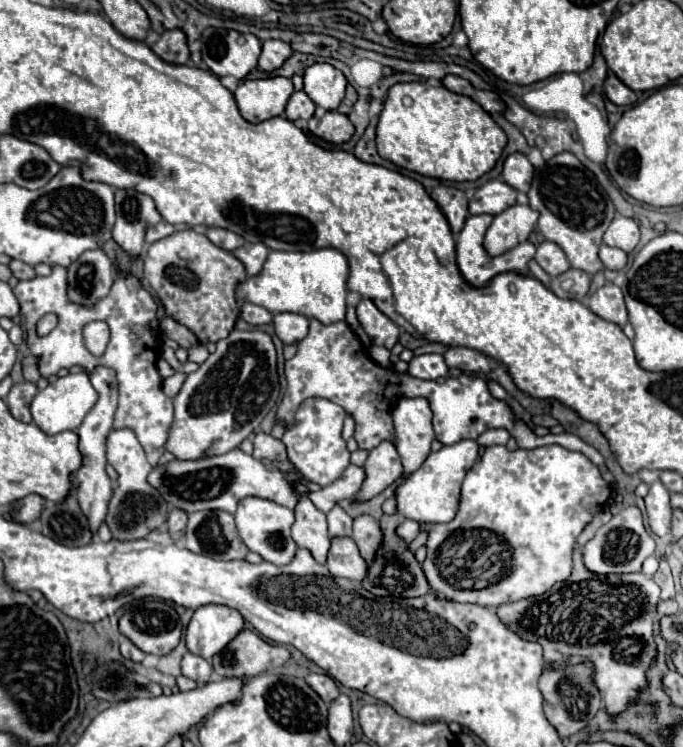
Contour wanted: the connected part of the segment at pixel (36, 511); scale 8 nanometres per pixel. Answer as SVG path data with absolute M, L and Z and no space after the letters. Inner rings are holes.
M27 495L23 499L17 501L17 505L13 507L13 519L17 523L33 523L41 517L41 511L43 511L43 505L45 505L45 499L39 497L39 495Z

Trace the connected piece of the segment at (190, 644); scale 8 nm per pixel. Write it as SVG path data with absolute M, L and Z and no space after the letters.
M223 605L199 607L187 625L187 649L195 655L211 659L237 637L243 625L245 621L235 609L227 609Z

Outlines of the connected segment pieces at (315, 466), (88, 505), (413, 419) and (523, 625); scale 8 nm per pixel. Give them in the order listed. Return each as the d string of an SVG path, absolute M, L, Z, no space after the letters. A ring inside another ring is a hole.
M307 399L303 401L303 405L299 407L299 413L295 415L295 425L289 427L283 435L283 445L287 449L289 461L313 483L317 485L329 485L331 481L335 481L335 477L339 477L339 473L343 473L343 469L349 465L349 451L347 445L341 437L341 429L343 429L343 419L345 419L345 411L335 405L333 401L327 399Z
M97 365L89 373L89 379L91 379L91 385L95 387L95 391L99 393L99 399L97 399L95 407L83 419L81 427L77 429L81 467L75 473L75 479L77 479L77 499L79 499L79 505L81 505L85 517L91 523L91 531L97 533L99 525L105 521L107 503L109 503L111 493L113 493L111 479L105 473L105 465L107 465L107 459L105 459L107 447L105 445L107 445L107 433L113 429L113 415L115 415L115 409L117 409L117 375L115 375L113 369Z
M423 397L401 399L393 409L393 423L397 437L395 445L403 463L401 481L405 481L411 475L411 471L417 471L431 453L431 441L435 439L431 419L433 413Z
M575 545L573 555L573 573L567 581L553 585L547 593L539 597L529 597L523 601L507 603L497 609L501 621L519 633L519 637L527 641L539 641L545 651L547 663L563 663L563 661L583 661L589 659L595 663L595 685L603 693L603 705L611 715L621 713L629 699L637 695L641 687L645 687L645 671L653 665L655 659L655 641L653 641L653 627L655 627L655 605L659 603L659 587L653 579L645 577L643 573L625 573L625 575L607 575L595 577L587 573L581 561L581 547Z

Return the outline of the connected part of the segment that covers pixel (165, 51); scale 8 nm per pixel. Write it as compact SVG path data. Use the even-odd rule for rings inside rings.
M179 29L165 31L157 43L151 45L153 53L159 55L163 61L173 63L173 65L187 65L189 61L189 49L185 35Z

